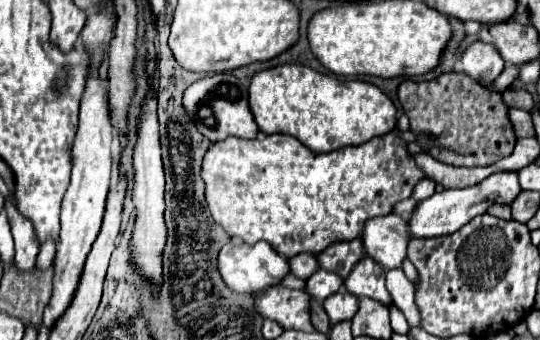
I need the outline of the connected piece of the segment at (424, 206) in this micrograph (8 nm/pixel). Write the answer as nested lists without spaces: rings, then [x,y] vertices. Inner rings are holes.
[[[499,171],[499,173],[493,173],[489,179],[481,181],[479,185],[465,187],[465,189],[445,189],[441,193],[435,193],[429,199],[417,203],[417,207],[413,209],[413,213],[407,221],[409,235],[411,237],[441,237],[441,235],[455,233],[465,223],[469,223],[469,219],[485,213],[491,203],[509,205],[517,197],[517,191],[521,191],[517,173],[515,171]]]

